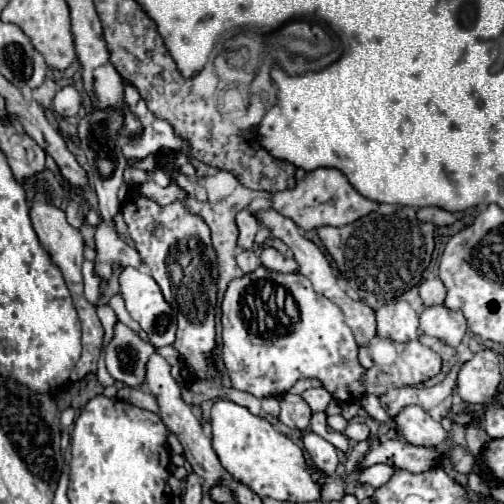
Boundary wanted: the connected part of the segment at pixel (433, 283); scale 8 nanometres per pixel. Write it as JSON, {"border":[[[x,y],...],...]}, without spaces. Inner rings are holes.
{"border":[[[440,278],[422,282],[422,284],[420,284],[420,298],[422,298],[424,306],[440,306],[440,304],[444,304],[446,288],[444,288],[444,284],[440,282]]]}

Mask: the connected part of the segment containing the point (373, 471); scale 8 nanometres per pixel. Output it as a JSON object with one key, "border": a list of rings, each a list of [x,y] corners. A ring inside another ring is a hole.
{"border":[[[374,464],[374,466],[370,466],[370,468],[366,468],[362,472],[358,482],[372,484],[374,488],[378,488],[378,486],[384,486],[392,476],[394,476],[394,466],[390,466],[390,464]]]}

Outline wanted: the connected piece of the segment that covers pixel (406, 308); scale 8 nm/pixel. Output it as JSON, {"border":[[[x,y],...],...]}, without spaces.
{"border":[[[392,302],[382,306],[376,312],[378,336],[390,338],[394,342],[410,342],[418,340],[418,314],[412,310],[408,302]]]}

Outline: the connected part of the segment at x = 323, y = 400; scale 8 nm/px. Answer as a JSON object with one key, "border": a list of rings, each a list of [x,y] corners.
{"border":[[[310,388],[310,390],[304,390],[302,398],[308,402],[310,410],[312,412],[324,412],[326,406],[330,404],[330,394],[324,390],[324,388]]]}

